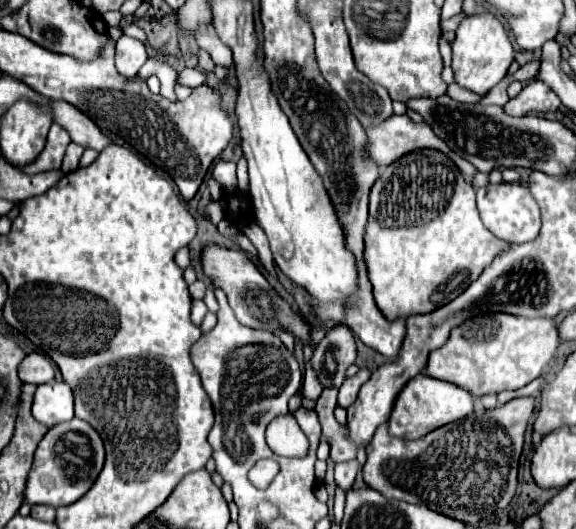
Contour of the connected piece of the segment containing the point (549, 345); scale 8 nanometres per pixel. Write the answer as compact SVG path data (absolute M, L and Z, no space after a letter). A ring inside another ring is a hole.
M506 313L480 315L464 321L440 349L430 353L426 375L454 383L472 393L472 397L520 389L546 371L558 345L560 337L552 319L524 319Z

